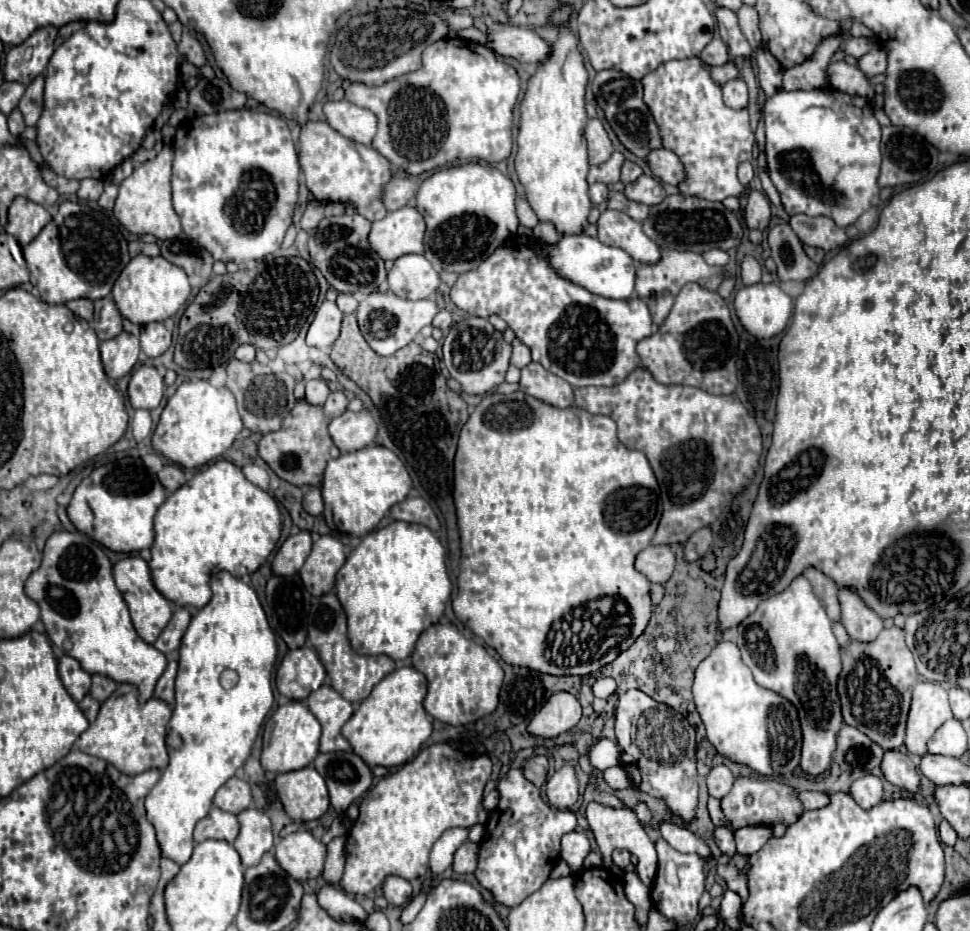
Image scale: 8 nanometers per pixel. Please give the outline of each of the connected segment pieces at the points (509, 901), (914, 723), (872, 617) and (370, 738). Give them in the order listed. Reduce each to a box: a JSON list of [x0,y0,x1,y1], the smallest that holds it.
[[476,769,576,905],[906,683,952,755],[838,587,882,641],[342,667,432,767]]

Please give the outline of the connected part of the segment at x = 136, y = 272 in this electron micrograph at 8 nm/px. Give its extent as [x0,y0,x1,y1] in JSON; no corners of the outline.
[112,255,190,325]

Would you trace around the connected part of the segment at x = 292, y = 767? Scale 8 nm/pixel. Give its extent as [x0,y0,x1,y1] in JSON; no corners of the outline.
[262,701,320,773]

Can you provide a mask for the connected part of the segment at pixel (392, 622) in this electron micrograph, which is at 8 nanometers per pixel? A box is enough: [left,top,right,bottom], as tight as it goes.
[336,521,452,661]

